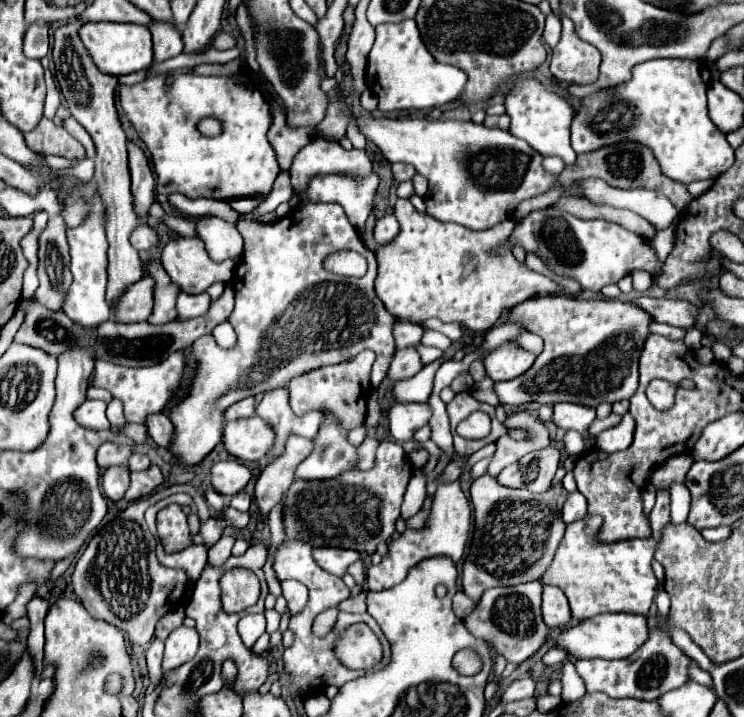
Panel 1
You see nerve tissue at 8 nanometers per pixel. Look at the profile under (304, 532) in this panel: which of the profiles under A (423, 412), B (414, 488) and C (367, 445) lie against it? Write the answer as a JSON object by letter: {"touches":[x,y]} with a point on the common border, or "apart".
{"A":{"touches":[396,441]},"B":{"touches":[404,492]},"C":{"touches":[374,460]}}

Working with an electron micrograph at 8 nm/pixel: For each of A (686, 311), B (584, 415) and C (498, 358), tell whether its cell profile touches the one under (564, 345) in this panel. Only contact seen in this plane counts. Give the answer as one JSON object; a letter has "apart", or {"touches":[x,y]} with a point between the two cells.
{"A":{"touches":[643,309]},"B":{"touches":[575,403]},"C":{"touches":[519,376]}}

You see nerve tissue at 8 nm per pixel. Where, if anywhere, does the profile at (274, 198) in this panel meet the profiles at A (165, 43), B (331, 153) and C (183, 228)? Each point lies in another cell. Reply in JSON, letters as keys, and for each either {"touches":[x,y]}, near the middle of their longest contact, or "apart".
{"A":"apart","B":{"touches":[290,181]},"C":"apart"}

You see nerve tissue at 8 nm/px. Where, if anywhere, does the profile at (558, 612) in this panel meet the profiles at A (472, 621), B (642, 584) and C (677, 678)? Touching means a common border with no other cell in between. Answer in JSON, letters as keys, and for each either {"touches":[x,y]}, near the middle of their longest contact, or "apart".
{"A":{"touches":[540,609]},"B":{"touches":[568,604]},"C":"apart"}

